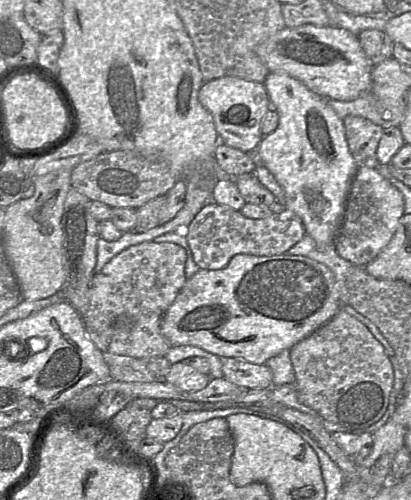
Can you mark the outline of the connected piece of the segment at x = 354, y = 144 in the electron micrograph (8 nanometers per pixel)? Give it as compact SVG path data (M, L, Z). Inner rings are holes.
M347 116L343 122L348 147L357 166L378 167L380 164L377 160L376 151L383 128L358 116Z

